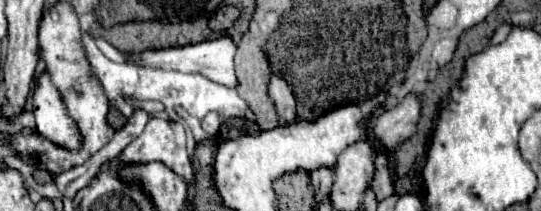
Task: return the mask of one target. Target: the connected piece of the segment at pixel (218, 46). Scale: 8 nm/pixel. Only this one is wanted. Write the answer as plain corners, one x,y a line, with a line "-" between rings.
220,37
220,39
214,39
214,41
202,41
202,43
196,43
196,45
186,45
186,47
144,51
144,53
138,53
138,55
132,55
132,61
136,65
176,69
176,71
184,71
184,73
200,73
214,83
236,87
238,81
236,81
236,75
234,75
234,53
236,53
234,41
230,37

